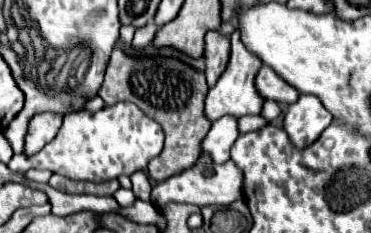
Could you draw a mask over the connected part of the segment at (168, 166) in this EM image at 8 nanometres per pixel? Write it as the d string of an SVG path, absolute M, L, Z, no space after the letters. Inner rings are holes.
M120 44L112 50L104 82L98 90L98 96L104 98L106 104L116 104L120 100L134 102L144 114L152 116L162 126L165 133L162 152L148 164L149 177L156 182L188 170L198 160L200 144L212 126L212 122L204 116L206 94L208 84L204 72L198 72L196 68L174 58L126 54ZM158 98L166 98L166 104Z

